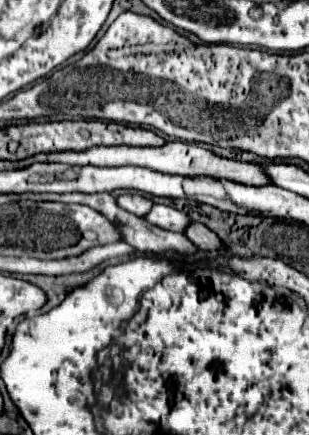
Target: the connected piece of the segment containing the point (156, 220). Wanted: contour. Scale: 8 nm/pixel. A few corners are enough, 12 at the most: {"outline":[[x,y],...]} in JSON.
{"outline":[[154,204],[146,220],[170,232],[182,232],[192,220],[176,208]]}

